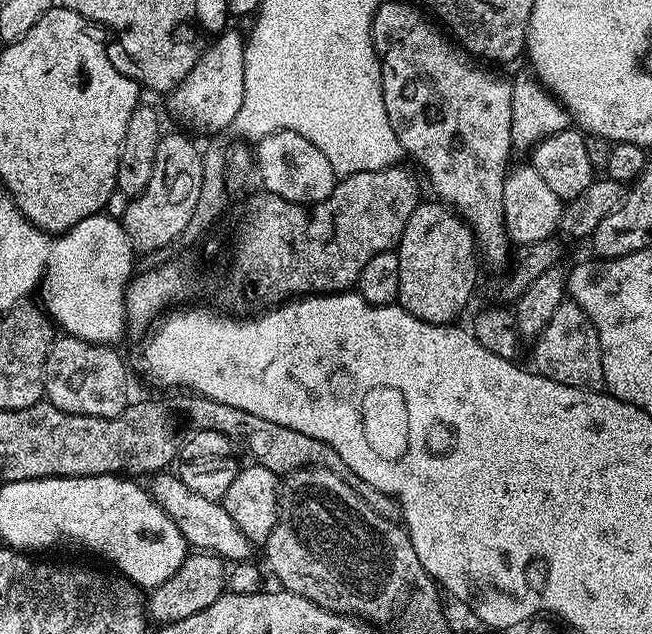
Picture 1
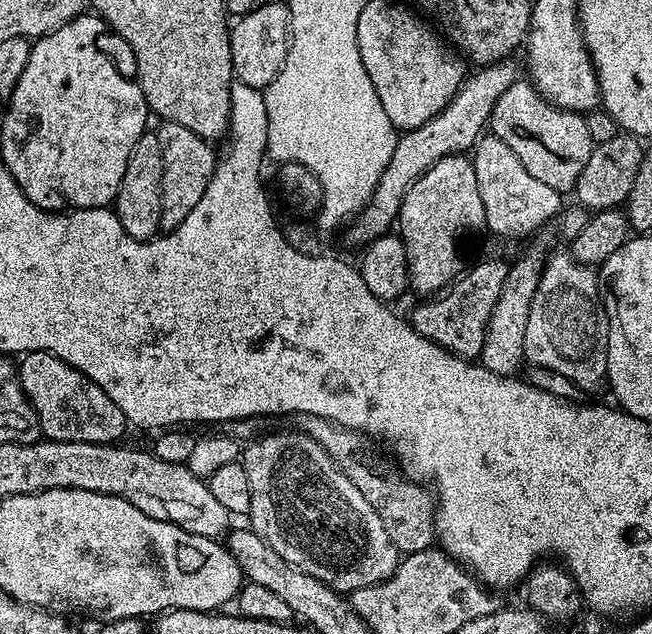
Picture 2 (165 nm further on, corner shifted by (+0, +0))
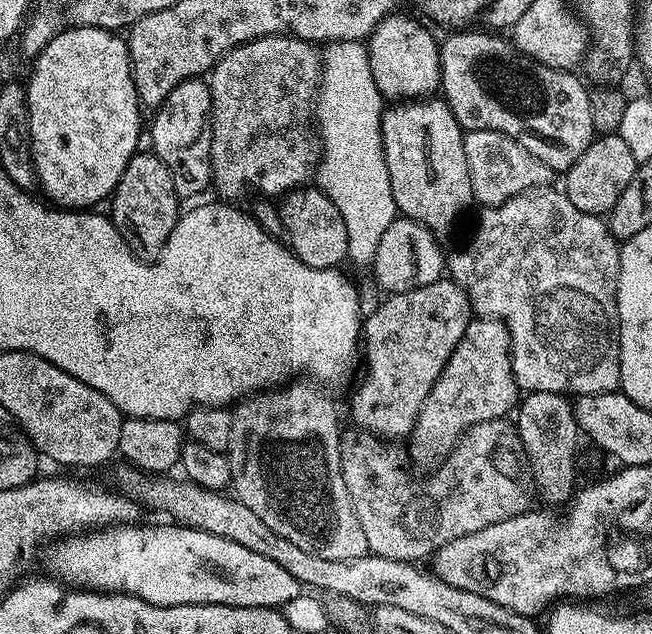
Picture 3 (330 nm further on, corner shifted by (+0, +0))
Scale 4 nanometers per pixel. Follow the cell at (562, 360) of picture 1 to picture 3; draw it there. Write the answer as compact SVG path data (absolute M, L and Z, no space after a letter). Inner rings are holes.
M550 186L532 188L528 192L516 195L507 202L485 207L481 212L476 234L466 248L449 255L446 268L449 277L461 285L471 302L472 311L484 316L501 316L511 334L512 369L516 386L521 393L562 392L576 396L589 396L614 392L620 387L620 333L617 321L617 276L620 273L620 244L607 223L598 216L578 210L565 193Z

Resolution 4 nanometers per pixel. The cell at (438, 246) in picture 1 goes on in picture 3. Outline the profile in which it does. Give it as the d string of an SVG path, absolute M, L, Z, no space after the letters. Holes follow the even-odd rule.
M421 98L385 107L382 146L400 216L419 220L433 232L443 234L455 222L456 215L473 203L464 132L443 99Z

